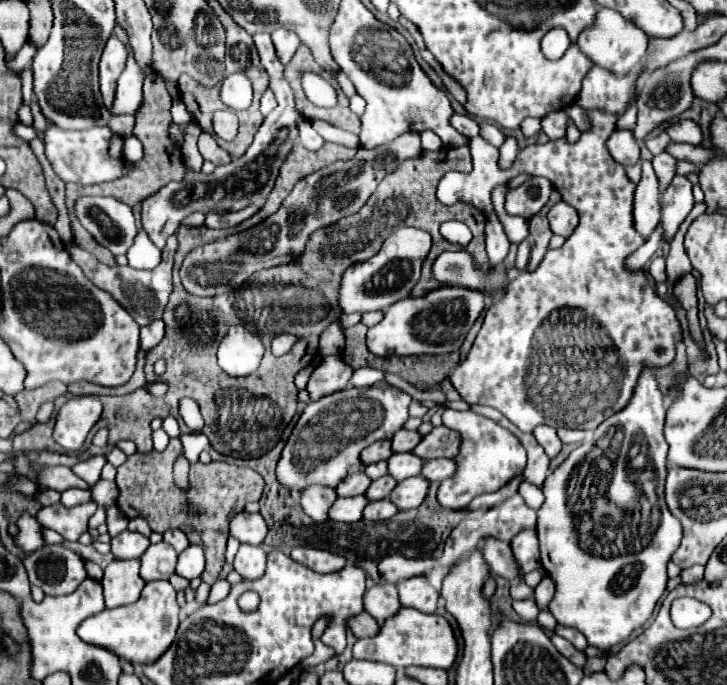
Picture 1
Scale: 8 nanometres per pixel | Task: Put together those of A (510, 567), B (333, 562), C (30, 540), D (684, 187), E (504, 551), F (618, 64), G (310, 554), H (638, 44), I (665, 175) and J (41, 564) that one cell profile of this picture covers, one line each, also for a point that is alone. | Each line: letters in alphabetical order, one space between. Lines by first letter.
A E
B G
C
D
F H
I
J

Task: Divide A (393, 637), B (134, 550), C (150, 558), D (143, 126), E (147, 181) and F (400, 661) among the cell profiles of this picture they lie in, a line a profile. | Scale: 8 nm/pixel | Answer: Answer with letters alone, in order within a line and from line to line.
A F
B
C
D E

